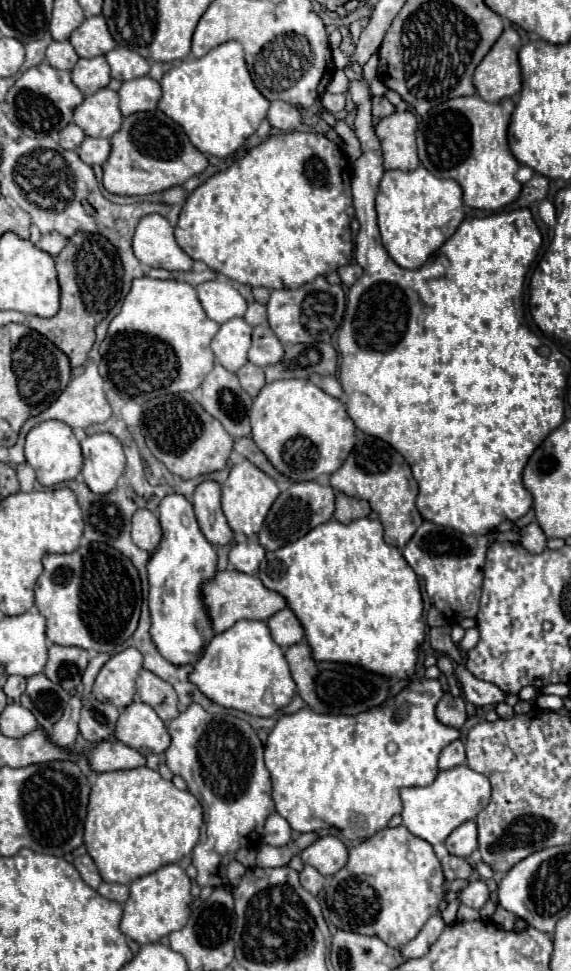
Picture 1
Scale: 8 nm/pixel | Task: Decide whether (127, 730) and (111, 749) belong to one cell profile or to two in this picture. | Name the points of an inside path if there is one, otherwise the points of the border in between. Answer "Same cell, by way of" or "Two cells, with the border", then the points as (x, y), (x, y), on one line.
Two cells, with the border (113, 738), (146, 755)

